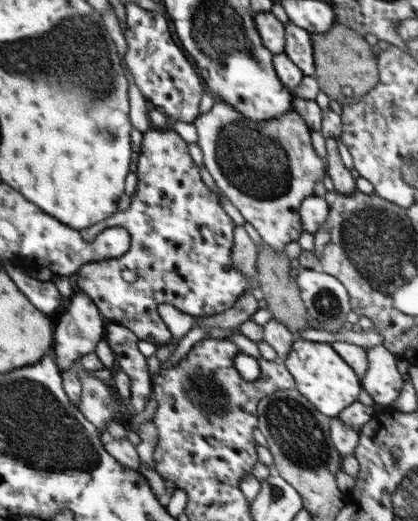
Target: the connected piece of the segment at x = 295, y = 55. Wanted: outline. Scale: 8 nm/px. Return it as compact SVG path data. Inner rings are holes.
M291 22L284 23L286 50L283 52L304 76L314 76L314 40L310 32Z

